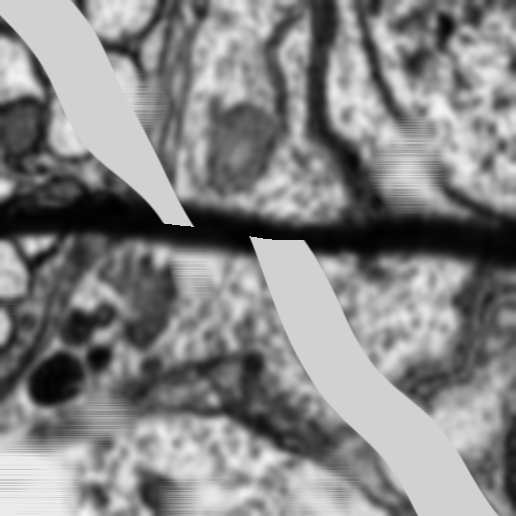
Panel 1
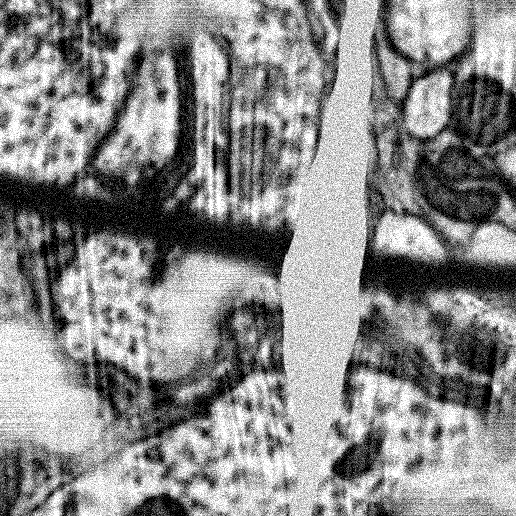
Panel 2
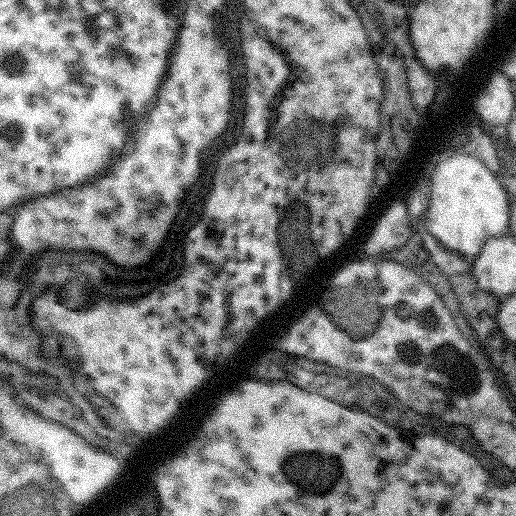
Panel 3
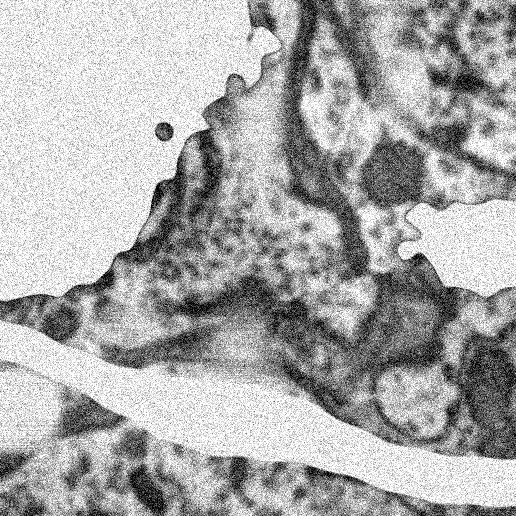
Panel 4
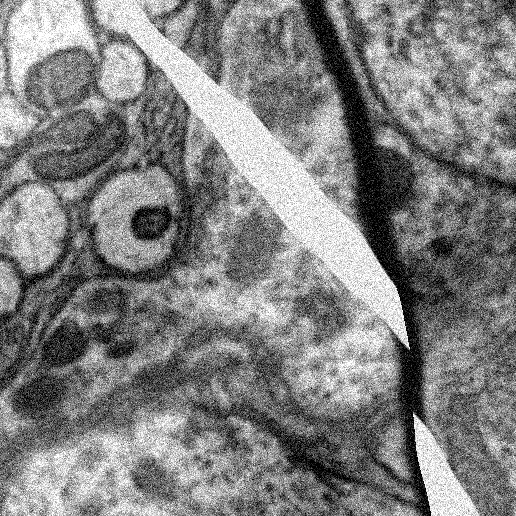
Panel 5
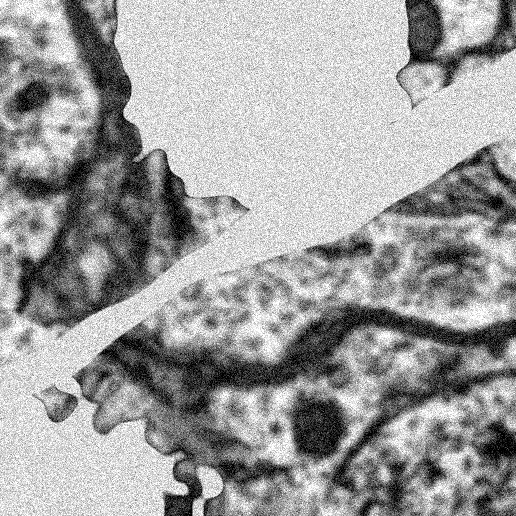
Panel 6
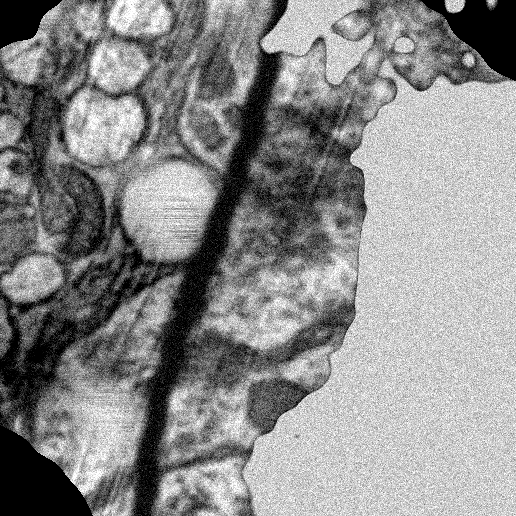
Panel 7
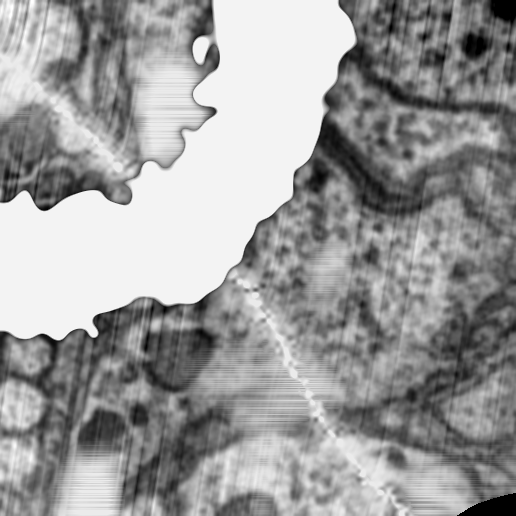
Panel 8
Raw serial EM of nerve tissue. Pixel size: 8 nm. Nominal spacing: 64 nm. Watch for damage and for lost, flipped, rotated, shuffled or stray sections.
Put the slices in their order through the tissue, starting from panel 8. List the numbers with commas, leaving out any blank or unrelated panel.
8, 3, 1, 2, 5, 7, 4, 6

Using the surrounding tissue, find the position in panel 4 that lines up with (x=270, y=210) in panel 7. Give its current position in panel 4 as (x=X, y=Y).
(x=243, y=305)

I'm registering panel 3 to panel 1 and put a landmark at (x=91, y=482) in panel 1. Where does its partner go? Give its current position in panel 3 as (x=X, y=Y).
(x=392, y=457)

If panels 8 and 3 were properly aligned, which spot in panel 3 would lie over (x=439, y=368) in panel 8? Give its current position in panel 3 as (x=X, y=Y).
(x=124, y=440)

